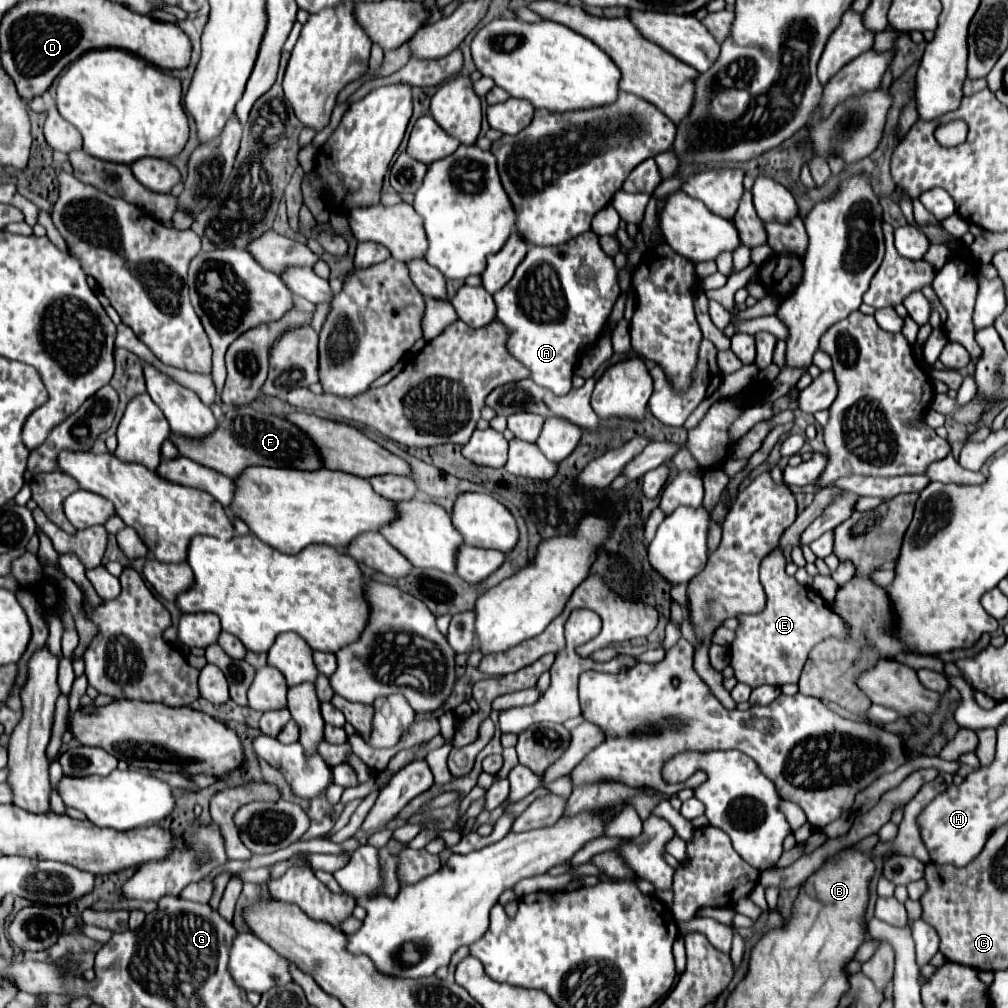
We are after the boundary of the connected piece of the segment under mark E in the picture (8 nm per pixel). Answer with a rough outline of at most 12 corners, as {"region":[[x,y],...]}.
{"region":[[760,565],[766,607],[740,615],[730,667],[754,687],[798,683],[808,653],[848,623]]}

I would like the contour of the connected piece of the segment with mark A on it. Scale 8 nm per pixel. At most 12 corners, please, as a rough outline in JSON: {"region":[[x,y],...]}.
{"region":[[588,231],[530,247],[494,295],[508,353],[570,393],[618,269]]}

